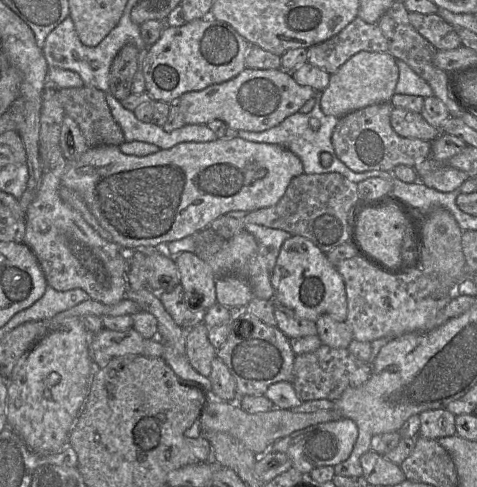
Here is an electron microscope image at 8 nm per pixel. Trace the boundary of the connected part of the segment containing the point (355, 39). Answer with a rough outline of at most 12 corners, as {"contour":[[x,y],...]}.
{"contour":[[356,17],[307,48],[307,62],[334,74],[361,51],[388,52],[378,24]]}

